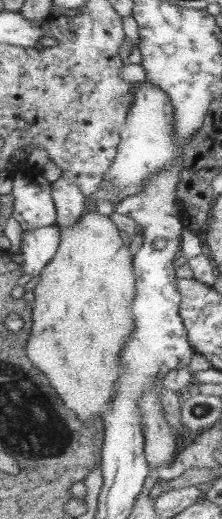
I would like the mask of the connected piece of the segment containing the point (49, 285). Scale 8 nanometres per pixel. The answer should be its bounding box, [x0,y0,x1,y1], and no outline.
[25,212,135,423]

